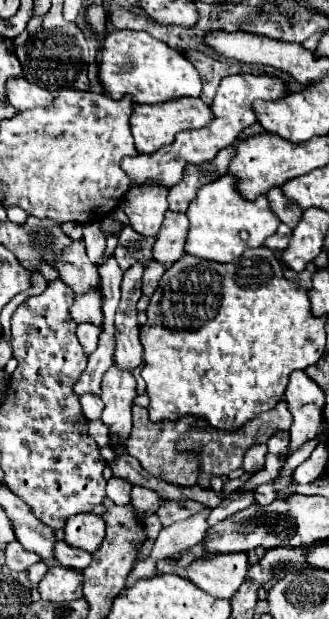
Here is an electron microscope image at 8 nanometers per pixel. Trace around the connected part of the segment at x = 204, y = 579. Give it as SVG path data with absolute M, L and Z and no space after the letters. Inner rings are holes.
M228 553L222 557L210 557L210 561L202 561L200 557L186 569L178 569L176 563L168 559L158 561L160 573L178 573L180 577L194 581L206 593L226 599L232 599L234 593L238 593L240 585L248 577L248 569L250 563L246 553Z

